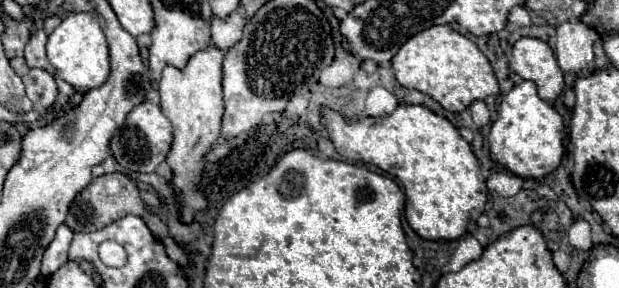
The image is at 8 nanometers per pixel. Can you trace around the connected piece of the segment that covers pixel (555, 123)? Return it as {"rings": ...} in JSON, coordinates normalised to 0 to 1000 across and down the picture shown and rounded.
{"rings":[[[847,278],[837,299],[830,299],[808,354],[805,417],[795,431],[795,451],[788,465],[792,549],[795,549],[795,563],[814,576],[817,590],[824,590],[827,604],[834,604],[840,618],[876,618],[905,576],[913,538],[910,486],[914,472],[914,441],[908,403],[885,354],[869,340],[863,285]]]}

